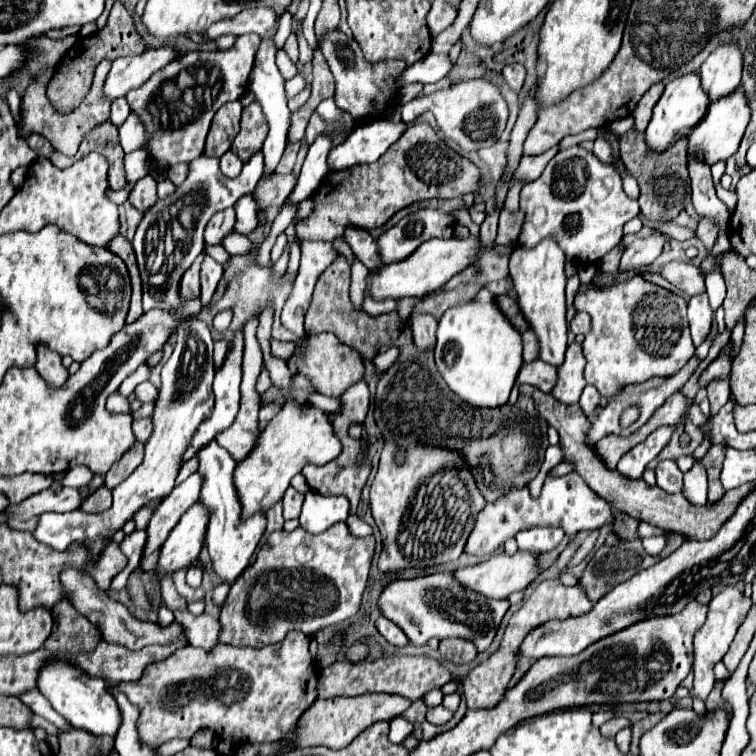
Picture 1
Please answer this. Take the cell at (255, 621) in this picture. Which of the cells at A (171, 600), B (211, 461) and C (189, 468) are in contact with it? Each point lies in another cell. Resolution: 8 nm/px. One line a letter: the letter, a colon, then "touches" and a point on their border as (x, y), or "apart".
A: apart
B: touches (238, 575)
C: apart

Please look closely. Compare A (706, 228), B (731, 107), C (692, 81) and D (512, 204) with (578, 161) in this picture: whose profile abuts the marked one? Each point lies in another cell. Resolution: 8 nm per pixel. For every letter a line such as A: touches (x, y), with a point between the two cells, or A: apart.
A: apart
B: apart
C: apart
D: touches (519, 196)

